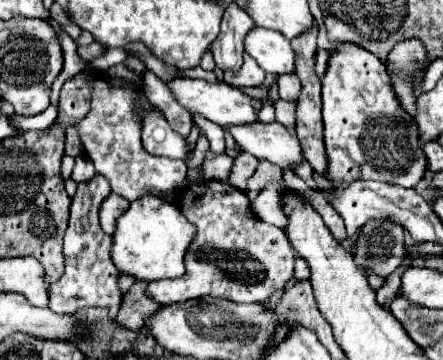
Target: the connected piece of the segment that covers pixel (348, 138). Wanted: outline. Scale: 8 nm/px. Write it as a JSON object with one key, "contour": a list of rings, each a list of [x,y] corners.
{"contour":[[[338,44],[338,52],[330,54],[328,70],[322,78],[322,120],[324,120],[324,146],[326,146],[326,178],[334,184],[350,184],[354,180],[378,180],[414,188],[426,172],[426,156],[422,152],[420,132],[416,120],[400,106],[398,96],[390,84],[388,72],[378,56],[354,44]]]}

